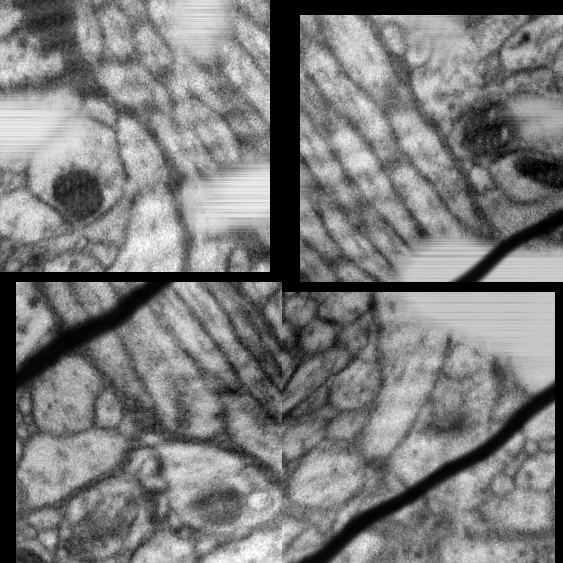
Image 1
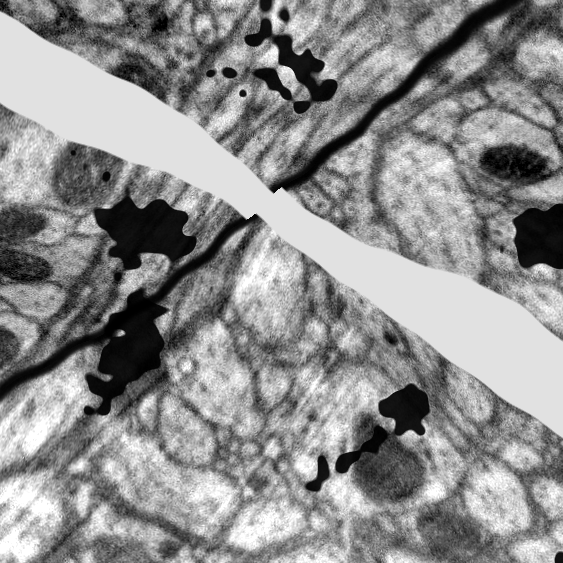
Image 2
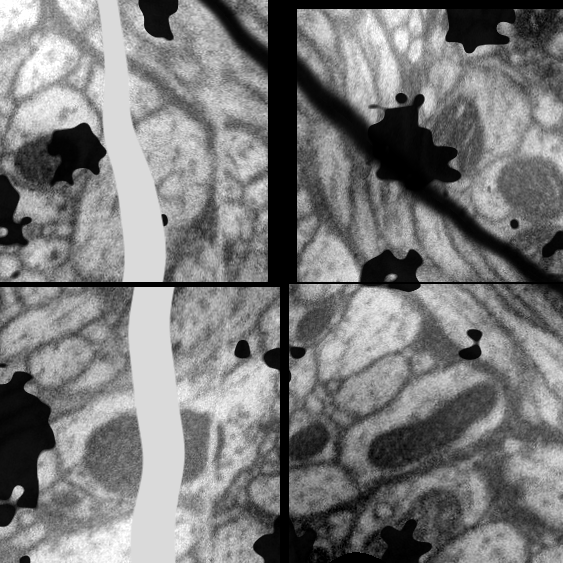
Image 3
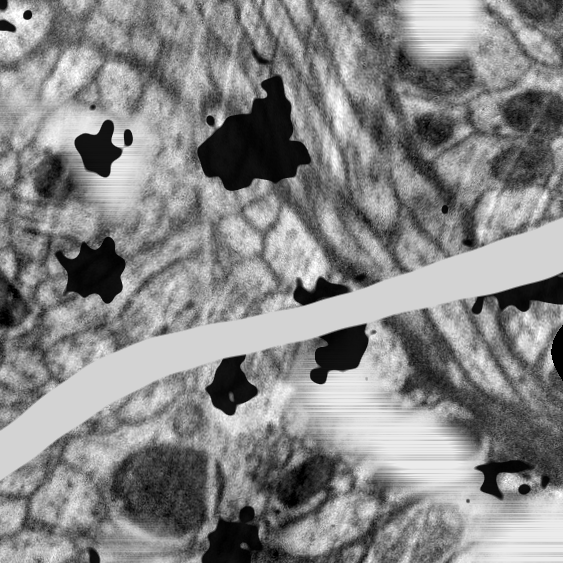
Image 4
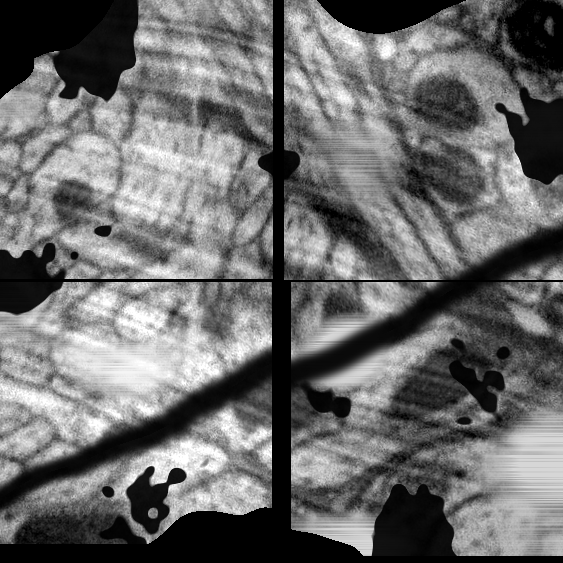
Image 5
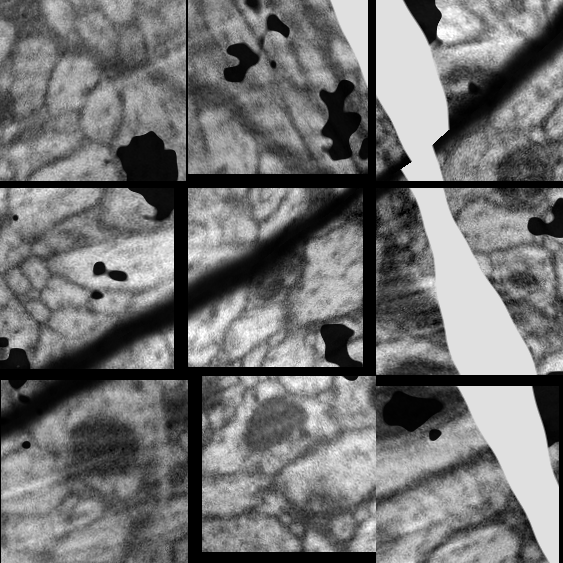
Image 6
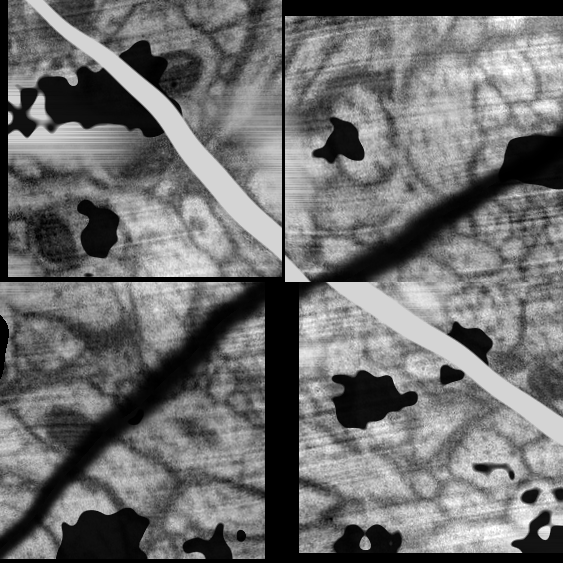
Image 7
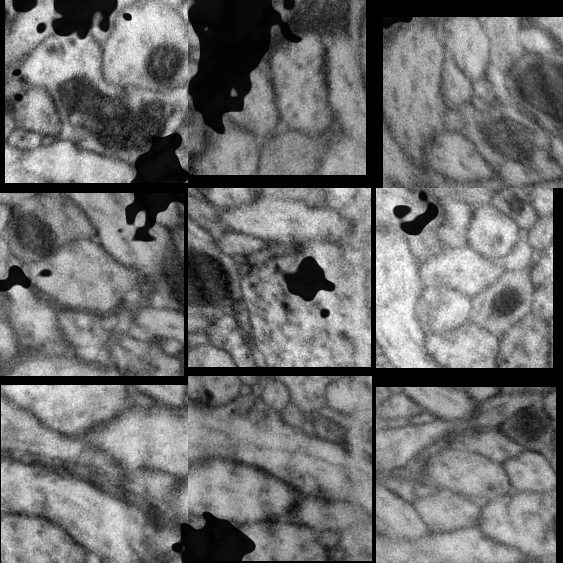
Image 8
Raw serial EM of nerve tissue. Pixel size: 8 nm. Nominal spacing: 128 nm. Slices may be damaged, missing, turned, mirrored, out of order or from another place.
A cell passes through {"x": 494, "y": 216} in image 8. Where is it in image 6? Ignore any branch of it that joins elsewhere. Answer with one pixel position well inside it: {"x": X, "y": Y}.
{"x": 61, "y": 293}

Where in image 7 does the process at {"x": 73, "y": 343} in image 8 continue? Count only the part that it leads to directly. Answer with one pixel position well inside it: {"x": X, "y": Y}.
{"x": 48, "y": 348}

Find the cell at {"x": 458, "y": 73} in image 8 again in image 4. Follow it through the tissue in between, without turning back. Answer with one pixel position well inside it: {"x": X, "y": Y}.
{"x": 120, "y": 86}

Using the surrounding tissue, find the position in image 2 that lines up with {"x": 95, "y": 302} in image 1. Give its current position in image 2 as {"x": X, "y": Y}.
{"x": 201, "y": 282}

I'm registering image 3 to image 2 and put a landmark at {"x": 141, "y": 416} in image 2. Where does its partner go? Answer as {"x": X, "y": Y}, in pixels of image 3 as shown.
{"x": 422, "y": 379}

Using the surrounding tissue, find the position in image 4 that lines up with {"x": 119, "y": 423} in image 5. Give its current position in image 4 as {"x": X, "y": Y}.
{"x": 130, "y": 454}

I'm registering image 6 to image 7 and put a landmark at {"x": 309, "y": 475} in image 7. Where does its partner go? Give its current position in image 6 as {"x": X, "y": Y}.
{"x": 223, "y": 465}

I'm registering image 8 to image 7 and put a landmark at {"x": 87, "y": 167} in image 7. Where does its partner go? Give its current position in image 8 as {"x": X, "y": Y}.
{"x": 76, "y": 147}

